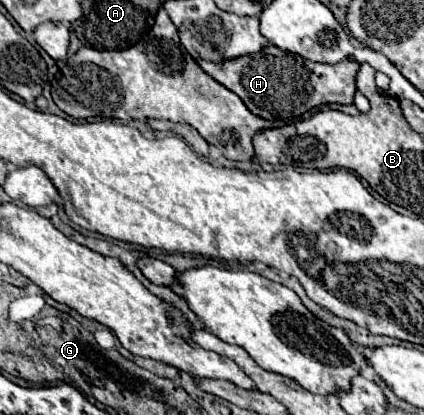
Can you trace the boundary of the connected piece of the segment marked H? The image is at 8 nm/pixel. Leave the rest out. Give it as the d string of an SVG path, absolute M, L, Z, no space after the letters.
M273 44L265 46L255 56L239 56L235 60L225 60L221 64L215 64L211 60L199 60L197 64L227 90L235 92L251 114L265 120L283 122L303 120L307 112L323 104L353 104L357 92L355 76L361 66L353 56L337 64L319 64L303 60L301 56L295 56L291 52L283 52Z

